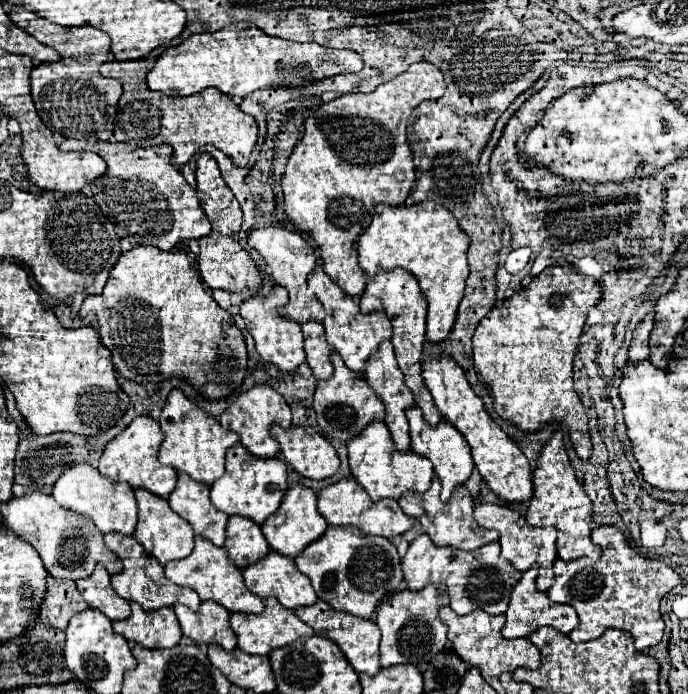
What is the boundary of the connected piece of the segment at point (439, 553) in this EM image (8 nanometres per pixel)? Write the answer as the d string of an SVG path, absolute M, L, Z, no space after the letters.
M421 534L411 542L403 558L403 574L405 574L407 588L413 592L421 590L429 582L447 584L451 596L451 608L461 616L473 612L475 608L481 608L487 614L505 614L511 590L521 578L521 572L515 570L511 562L507 562L501 556L499 542L491 542L477 550L465 552L447 546L445 548L435 546L427 534Z

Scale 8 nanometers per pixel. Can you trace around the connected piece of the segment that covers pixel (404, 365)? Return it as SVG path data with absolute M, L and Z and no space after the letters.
M395 268L389 272L379 272L377 276L373 276L365 288L365 292L359 298L359 306L363 312L373 312L377 308L383 308L385 314L389 316L391 324L393 324L393 346L395 346L395 356L399 362L399 368L405 374L405 384L411 388L413 396L415 396L415 404L423 410L425 420L429 424L439 424L441 420L441 412L437 410L433 396L429 394L423 376L421 376L421 352L423 352L423 340L425 340L425 318L427 318L427 300L423 296L423 290L417 282L417 278L403 270L403 268Z

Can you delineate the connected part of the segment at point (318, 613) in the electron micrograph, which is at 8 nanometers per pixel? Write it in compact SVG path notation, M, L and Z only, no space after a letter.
M317 600L313 606L301 606L295 610L295 614L305 622L309 624L315 634L323 634L327 636L329 640L337 642L341 646L341 652L347 656L349 664L361 674L377 674L377 670L381 668L379 666L379 640L381 640L381 632L379 632L379 626L371 620L365 620L365 618L359 618L359 616L353 616L353 614L345 614L345 612L339 612L335 608L331 608L327 602L323 600Z

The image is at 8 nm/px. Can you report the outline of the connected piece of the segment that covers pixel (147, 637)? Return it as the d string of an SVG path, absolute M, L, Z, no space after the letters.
M137 602L131 604L131 616L127 620L113 622L113 630L129 642L147 648L173 648L181 640L181 628L173 608L143 610Z

